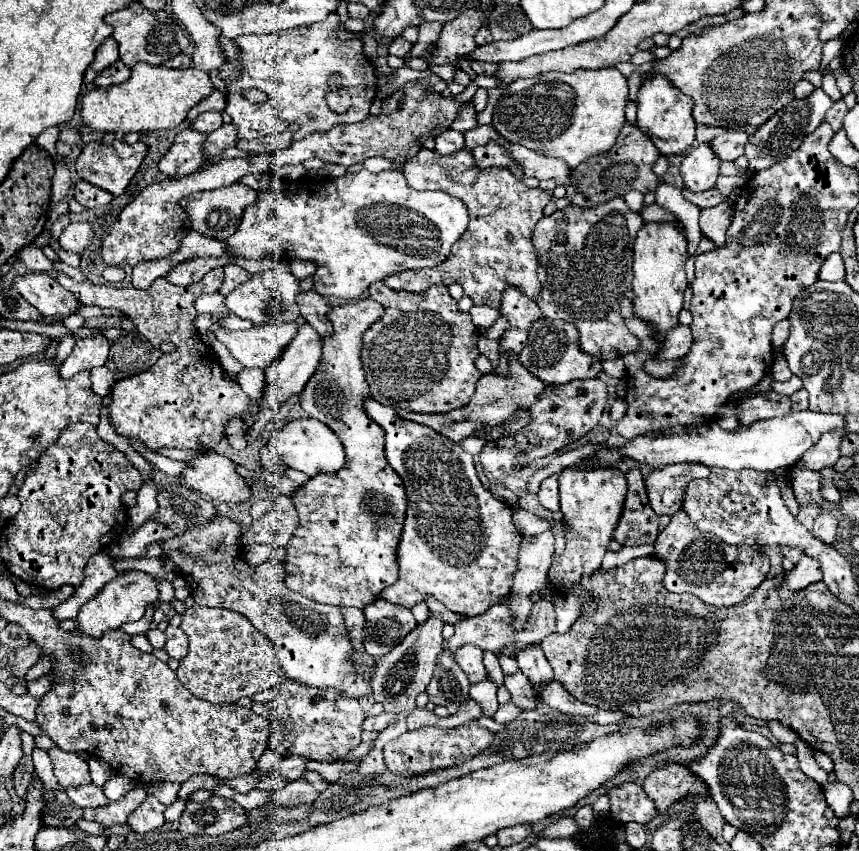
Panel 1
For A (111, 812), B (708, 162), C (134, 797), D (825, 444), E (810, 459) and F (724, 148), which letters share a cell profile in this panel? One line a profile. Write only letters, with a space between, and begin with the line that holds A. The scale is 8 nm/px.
A C
B
D E
F

